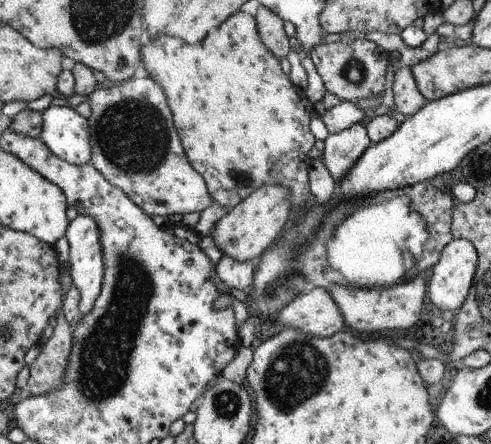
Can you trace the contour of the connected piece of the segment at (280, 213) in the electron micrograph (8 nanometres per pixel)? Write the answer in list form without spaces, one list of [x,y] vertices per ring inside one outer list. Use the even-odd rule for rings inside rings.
[[[266,184],[257,188],[250,196],[241,200],[213,226],[210,234],[222,254],[236,262],[258,260],[259,256],[281,236],[288,219],[291,219],[292,204],[288,198],[288,186]]]

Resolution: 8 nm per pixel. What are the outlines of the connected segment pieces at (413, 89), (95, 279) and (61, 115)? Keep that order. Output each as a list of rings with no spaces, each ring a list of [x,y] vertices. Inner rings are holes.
[[[408,66],[397,69],[392,88],[394,108],[400,114],[416,114],[427,103],[426,98],[422,96],[422,92],[418,90],[418,84],[416,84],[416,80],[412,76],[412,70]]]
[[[80,214],[70,221],[65,234],[70,248],[70,256],[66,262],[70,266],[72,282],[80,292],[80,312],[84,316],[92,310],[94,301],[98,298],[104,282],[104,258],[102,258],[102,246],[100,246],[100,228],[94,222],[92,216]]]
[[[50,105],[43,110],[39,138],[58,158],[71,165],[91,164],[90,124],[72,107]]]

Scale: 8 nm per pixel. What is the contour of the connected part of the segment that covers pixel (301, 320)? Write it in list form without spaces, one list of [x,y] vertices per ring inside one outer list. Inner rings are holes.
[[[313,287],[296,296],[286,308],[273,317],[276,324],[300,330],[308,336],[331,337],[340,332],[346,322],[327,289]]]

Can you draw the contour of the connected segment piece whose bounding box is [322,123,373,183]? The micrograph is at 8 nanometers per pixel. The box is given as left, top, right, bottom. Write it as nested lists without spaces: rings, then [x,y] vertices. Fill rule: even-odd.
[[[360,123],[353,124],[342,132],[329,134],[323,141],[323,162],[336,183],[346,178],[356,160],[373,144],[367,128]]]

